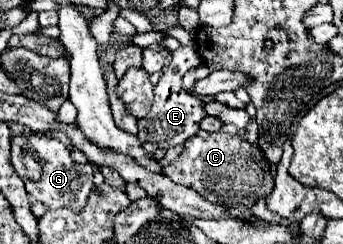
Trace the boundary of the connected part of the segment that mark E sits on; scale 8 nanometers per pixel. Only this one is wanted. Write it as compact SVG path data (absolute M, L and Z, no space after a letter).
M180 46L177 50L171 52L171 61L165 74L161 76L159 84L155 86L155 102L145 118L139 120L139 132L137 138L141 142L153 142L159 148L173 148L177 144L187 142L193 134L199 132L201 120L207 116L205 112L205 102L197 96L187 94L182 87L182 77L191 68L195 68L202 62L195 47Z

